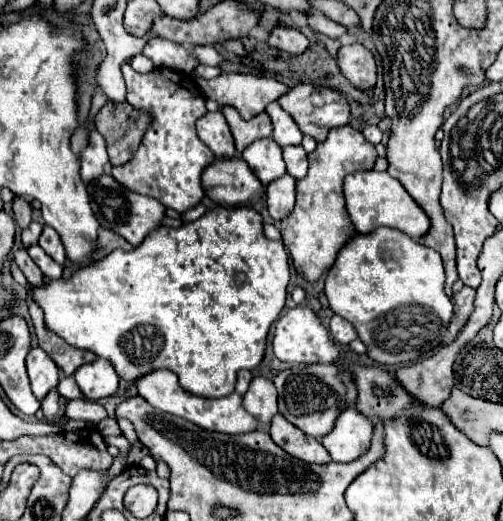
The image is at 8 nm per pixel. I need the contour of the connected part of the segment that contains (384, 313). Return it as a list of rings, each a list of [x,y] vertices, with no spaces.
[[[383,226],[371,234],[349,240],[325,278],[325,294],[331,310],[355,326],[359,338],[367,346],[367,354],[381,366],[419,362],[443,342],[445,328],[453,316],[453,306],[443,286],[445,272],[441,256],[435,250],[413,242],[407,234]]]

